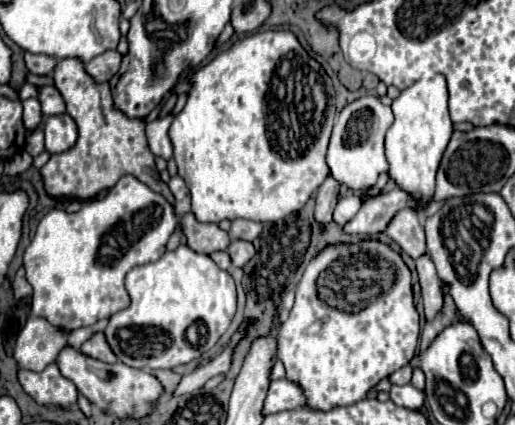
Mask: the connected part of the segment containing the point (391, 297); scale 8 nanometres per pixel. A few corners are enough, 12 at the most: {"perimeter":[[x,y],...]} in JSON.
{"perimeter":[[374,239],[326,245],[278,331],[310,409],[408,365],[412,273]]}

